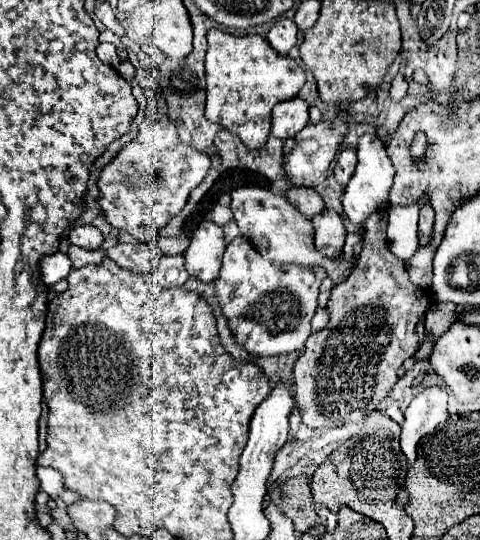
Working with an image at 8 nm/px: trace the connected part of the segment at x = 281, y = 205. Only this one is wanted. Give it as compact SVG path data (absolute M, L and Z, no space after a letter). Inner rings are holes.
M241 186L231 192L231 210L233 210L237 226L241 228L241 234L255 246L255 250L263 258L281 262L281 264L301 264L309 268L323 266L327 276L335 284L349 278L353 264L325 258L321 250L317 250L313 244L311 220L299 214L299 210L295 210L295 206L291 206L291 202L283 194L273 194L271 190L259 188L259 186Z

